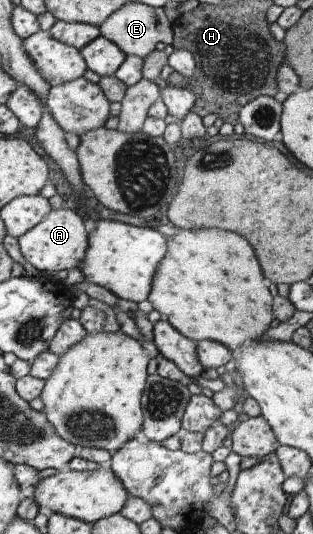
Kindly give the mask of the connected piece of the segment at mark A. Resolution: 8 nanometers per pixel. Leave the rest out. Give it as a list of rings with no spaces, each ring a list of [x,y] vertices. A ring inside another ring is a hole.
[[[69,205],[51,210],[41,223],[36,224],[17,239],[24,260],[44,274],[56,274],[59,270],[79,268],[85,257],[88,235],[82,218]]]

